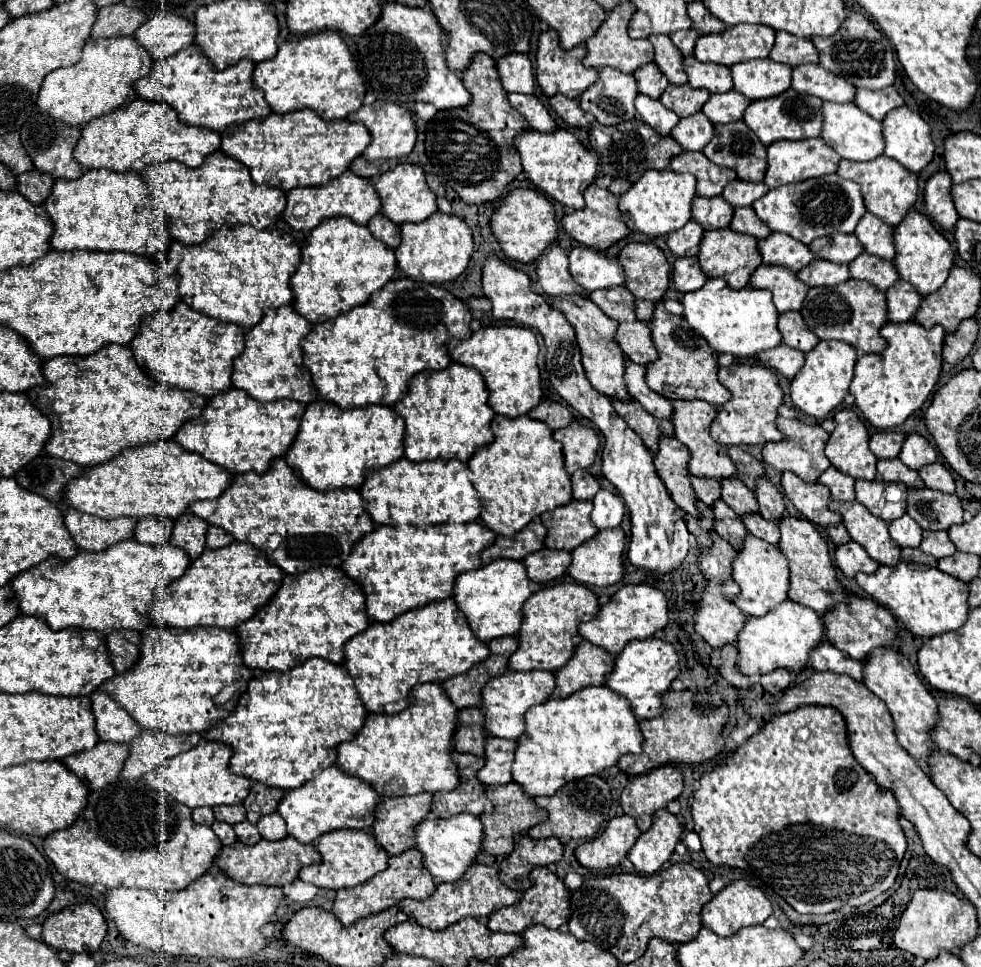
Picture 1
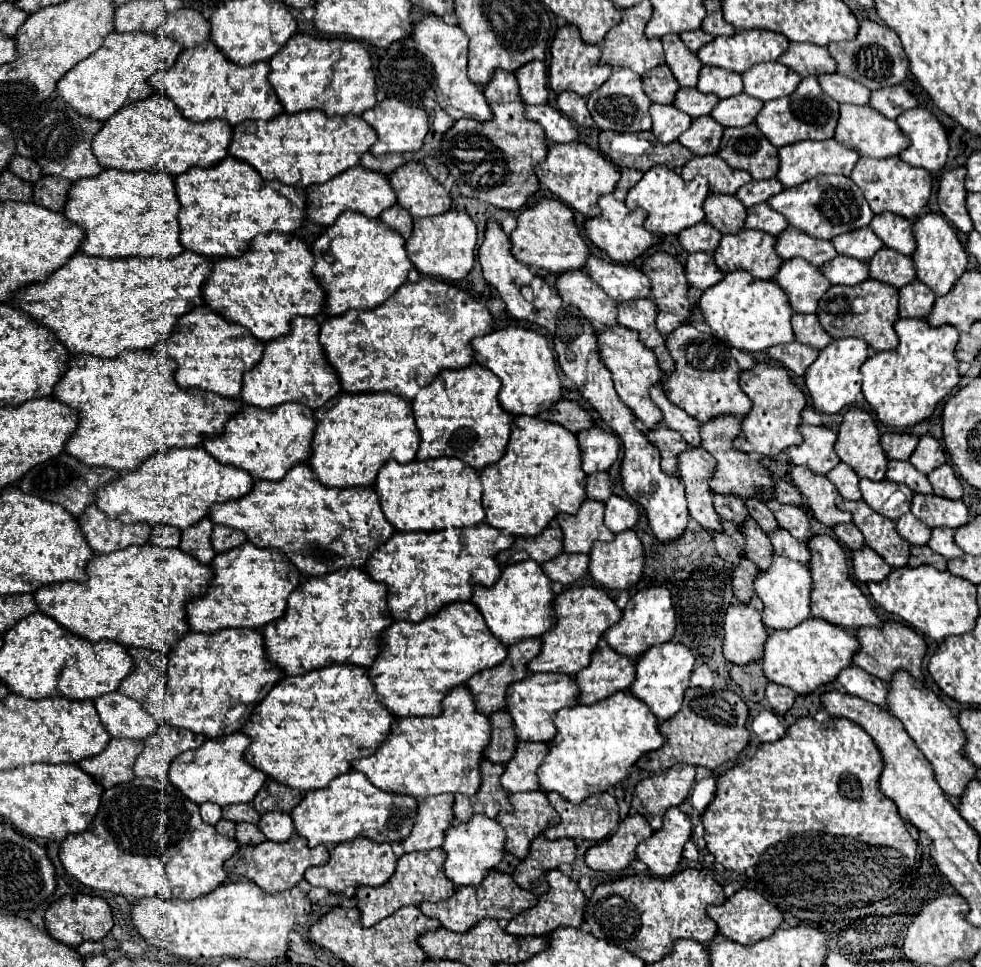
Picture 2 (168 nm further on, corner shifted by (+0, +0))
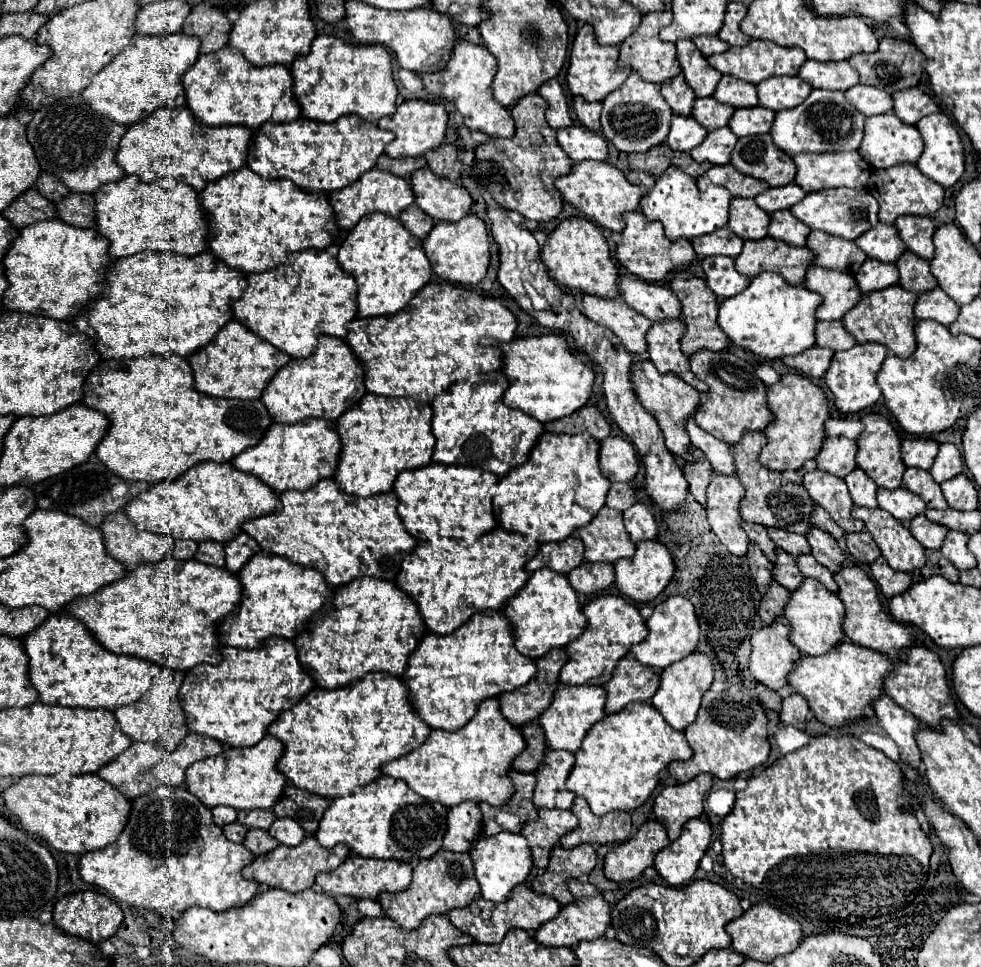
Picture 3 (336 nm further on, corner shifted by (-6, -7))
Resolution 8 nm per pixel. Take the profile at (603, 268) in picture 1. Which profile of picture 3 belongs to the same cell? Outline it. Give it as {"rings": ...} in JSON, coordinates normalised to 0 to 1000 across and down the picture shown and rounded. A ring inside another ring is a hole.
{"rings":[[[645,285],[631,290],[631,306],[664,333],[692,329],[692,310],[680,296],[670,296]]]}

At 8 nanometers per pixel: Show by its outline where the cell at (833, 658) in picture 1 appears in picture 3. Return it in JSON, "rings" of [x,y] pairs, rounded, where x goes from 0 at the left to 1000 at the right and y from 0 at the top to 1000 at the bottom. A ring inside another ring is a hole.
{"rings":[[[898,718],[890,724],[892,740],[896,743],[900,755],[912,765],[918,778],[918,786],[931,794],[939,794],[939,782],[933,767],[933,757],[937,753],[937,745],[910,726],[904,718]]]}

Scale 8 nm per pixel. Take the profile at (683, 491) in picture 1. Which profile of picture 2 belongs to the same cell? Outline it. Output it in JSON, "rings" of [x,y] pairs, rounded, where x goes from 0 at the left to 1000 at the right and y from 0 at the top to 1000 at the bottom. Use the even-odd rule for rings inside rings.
{"rings":[[[700,464],[692,471],[692,489],[698,499],[702,531],[719,547],[735,551],[735,539],[727,524],[727,508],[721,502],[729,489],[729,475],[719,464]]]}

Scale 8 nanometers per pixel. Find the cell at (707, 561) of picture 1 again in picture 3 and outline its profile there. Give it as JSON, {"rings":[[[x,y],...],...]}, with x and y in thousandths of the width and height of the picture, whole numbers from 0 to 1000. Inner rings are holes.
{"rings":[[[790,600],[784,604],[780,616],[774,623],[774,637],[778,645],[786,645],[790,641],[790,637],[794,637],[798,633],[800,620],[804,618],[804,610],[798,608],[796,604],[792,604]]]}

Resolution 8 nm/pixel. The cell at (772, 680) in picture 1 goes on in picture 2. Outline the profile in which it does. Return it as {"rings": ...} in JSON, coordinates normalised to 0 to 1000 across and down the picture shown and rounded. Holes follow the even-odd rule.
{"rings":[[[784,706],[780,719],[782,719],[784,729],[796,739],[800,739],[810,727],[810,717],[798,708],[792,708],[792,706]]]}

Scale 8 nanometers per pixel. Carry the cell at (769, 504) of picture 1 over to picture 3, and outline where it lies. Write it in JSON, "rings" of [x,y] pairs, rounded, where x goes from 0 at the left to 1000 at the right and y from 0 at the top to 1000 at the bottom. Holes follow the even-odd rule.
{"rings":[[[825,546],[821,556],[827,565],[827,573],[831,575],[831,579],[837,581],[847,592],[853,592],[853,587],[861,581],[861,573],[855,567],[855,560],[835,546]]]}

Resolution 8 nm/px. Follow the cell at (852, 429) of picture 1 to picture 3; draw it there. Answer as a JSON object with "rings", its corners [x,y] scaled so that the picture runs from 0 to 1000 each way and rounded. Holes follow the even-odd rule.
{"rings":[[[884,428],[878,432],[882,445],[874,453],[874,482],[888,492],[888,496],[894,498],[898,505],[916,505],[918,503],[918,492],[923,488],[923,480],[916,469],[916,451],[908,436],[896,428]]]}

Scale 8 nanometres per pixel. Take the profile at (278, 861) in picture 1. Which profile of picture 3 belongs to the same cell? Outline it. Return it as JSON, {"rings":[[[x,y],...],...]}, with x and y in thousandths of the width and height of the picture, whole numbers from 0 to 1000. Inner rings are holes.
{"rings":[[[315,865],[305,875],[299,875],[299,877],[282,875],[280,879],[262,885],[258,893],[248,898],[248,908],[260,910],[272,918],[286,918],[291,922],[307,922],[307,920],[319,918],[321,906],[325,902],[339,902],[354,887],[354,883],[356,879],[352,879],[350,873],[341,875],[339,879],[333,879],[333,877],[327,877],[323,869],[319,869],[319,865]]]}

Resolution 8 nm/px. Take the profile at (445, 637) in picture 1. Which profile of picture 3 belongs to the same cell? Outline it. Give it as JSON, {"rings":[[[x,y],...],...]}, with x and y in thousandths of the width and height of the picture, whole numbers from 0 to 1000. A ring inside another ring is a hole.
{"rings":[[[494,631],[482,635],[472,647],[468,647],[460,656],[450,658],[435,654],[417,678],[411,705],[417,714],[417,726],[421,728],[423,738],[433,745],[435,751],[450,755],[468,755],[476,749],[478,743],[484,740],[484,732],[490,724],[509,720],[511,716],[519,716],[523,711],[529,711],[531,707],[537,707],[545,699],[543,687],[545,683],[527,674],[521,658],[521,647],[515,637],[509,631]]]}

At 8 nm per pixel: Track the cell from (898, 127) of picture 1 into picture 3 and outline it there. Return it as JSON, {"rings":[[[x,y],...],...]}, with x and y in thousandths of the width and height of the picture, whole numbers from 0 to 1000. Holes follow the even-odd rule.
{"rings":[[[959,116],[939,122],[933,130],[943,147],[935,174],[961,194],[969,194],[982,180],[982,151],[976,132]]]}

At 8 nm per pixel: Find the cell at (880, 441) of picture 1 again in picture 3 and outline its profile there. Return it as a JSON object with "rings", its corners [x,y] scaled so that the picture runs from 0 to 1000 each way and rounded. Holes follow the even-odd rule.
{"rings":[[[925,453],[918,457],[918,474],[923,482],[933,482],[947,486],[951,474],[955,472],[957,459],[949,453]]]}

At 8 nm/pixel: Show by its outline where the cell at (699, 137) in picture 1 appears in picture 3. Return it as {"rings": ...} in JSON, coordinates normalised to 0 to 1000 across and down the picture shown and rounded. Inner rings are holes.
{"rings":[[[741,130],[739,132],[729,132],[702,159],[708,168],[719,168],[721,165],[725,170],[741,170],[749,147],[751,147],[751,141],[747,141],[747,137]]]}

